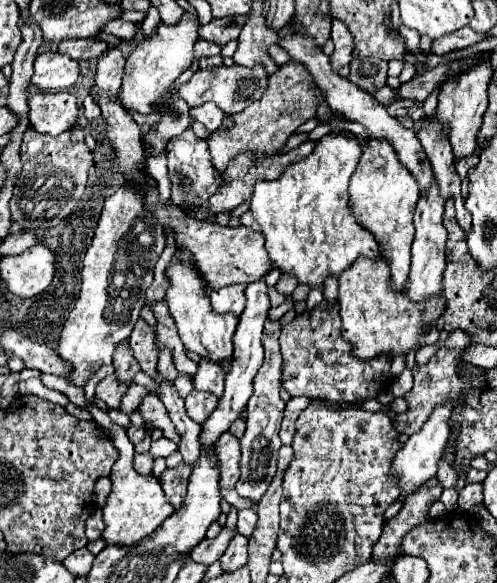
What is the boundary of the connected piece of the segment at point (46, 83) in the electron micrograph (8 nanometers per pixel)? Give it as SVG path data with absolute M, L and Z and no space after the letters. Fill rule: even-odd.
M42 52L36 54L32 84L42 90L64 90L70 88L78 78L78 62L58 54Z

